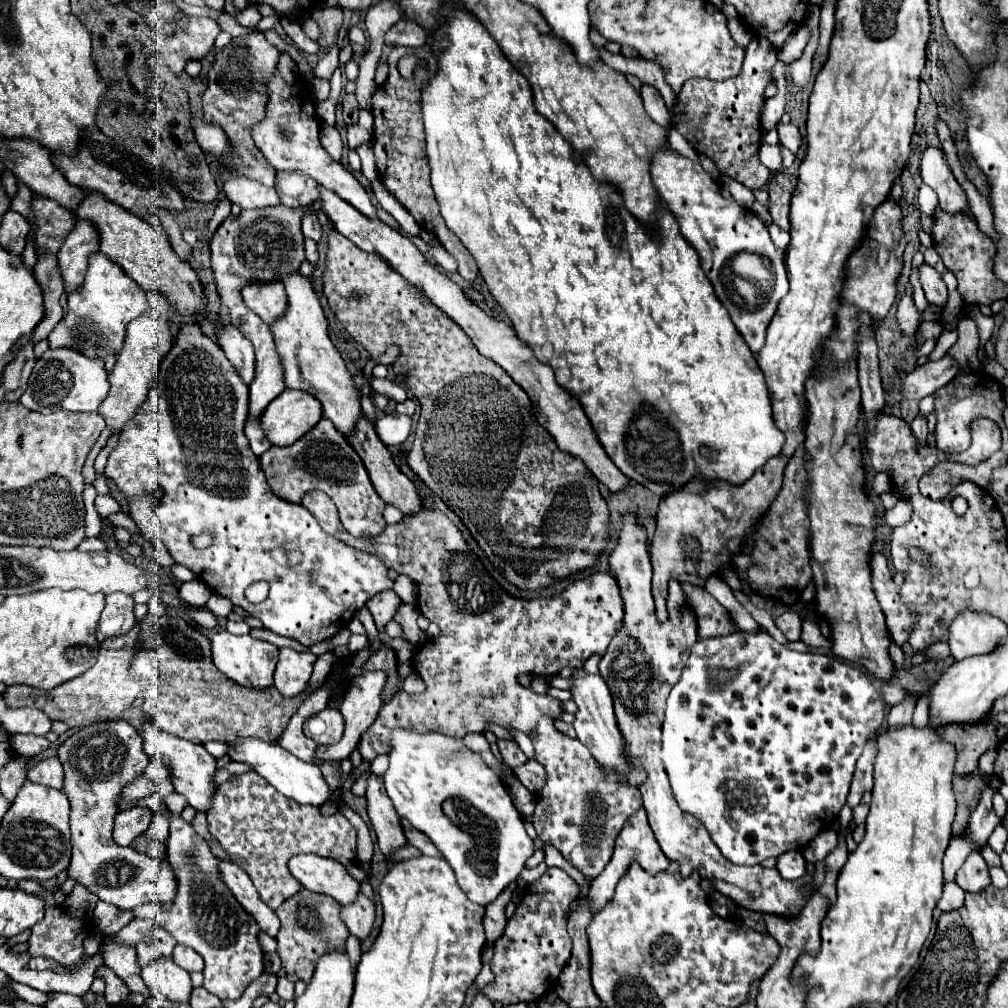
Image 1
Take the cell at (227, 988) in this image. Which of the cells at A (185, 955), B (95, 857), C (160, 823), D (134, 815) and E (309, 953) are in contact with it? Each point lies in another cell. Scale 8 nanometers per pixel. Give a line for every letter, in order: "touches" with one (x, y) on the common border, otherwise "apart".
A: touches (196, 952)
B: touches (175, 881)
C: touches (167, 824)
D: touches (137, 806)
E: touches (259, 942)

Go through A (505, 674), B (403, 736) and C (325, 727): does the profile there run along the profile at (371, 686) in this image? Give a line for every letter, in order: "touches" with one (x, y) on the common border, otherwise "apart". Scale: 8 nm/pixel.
A: touches (370, 725)
B: apart
C: touches (342, 733)

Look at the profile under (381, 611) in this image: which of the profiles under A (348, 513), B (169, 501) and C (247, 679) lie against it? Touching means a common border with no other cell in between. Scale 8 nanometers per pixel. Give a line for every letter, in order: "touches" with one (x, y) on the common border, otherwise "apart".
A: apart
B: touches (376, 593)
C: apart

